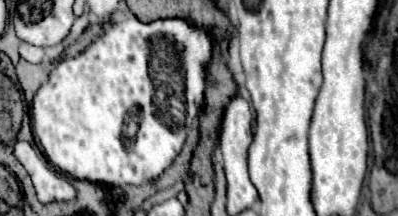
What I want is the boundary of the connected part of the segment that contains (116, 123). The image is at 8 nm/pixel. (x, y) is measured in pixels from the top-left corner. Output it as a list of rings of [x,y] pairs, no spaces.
[[[127,16],[121,22],[115,22],[105,30],[101,38],[97,38],[89,48],[85,48],[79,56],[61,60],[55,70],[51,72],[49,80],[37,90],[33,102],[31,102],[31,118],[33,118],[33,132],[39,138],[41,150],[47,156],[47,160],[59,168],[63,174],[69,174],[77,180],[89,180],[89,182],[99,182],[99,184],[111,184],[111,186],[141,186],[151,182],[153,178],[159,178],[163,170],[175,160],[175,156],[181,152],[183,142],[193,126],[195,116],[199,114],[199,106],[203,106],[203,66],[207,66],[207,58],[211,58],[211,42],[203,30],[191,30],[187,22],[175,22],[173,20],[163,20],[163,22],[135,22],[135,18]]]

